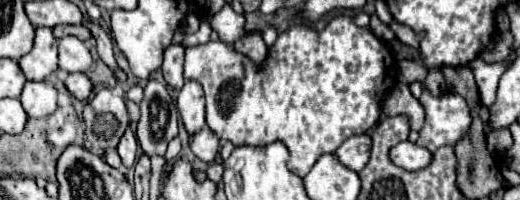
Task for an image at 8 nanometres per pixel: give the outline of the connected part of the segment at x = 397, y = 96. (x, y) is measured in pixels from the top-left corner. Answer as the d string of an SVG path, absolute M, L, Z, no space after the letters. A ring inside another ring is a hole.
M398 83L386 97L382 103L382 113L384 115L402 115L406 113L410 119L410 127L420 131L424 127L424 119L426 119L426 111L424 105L410 93L410 87L404 83Z

